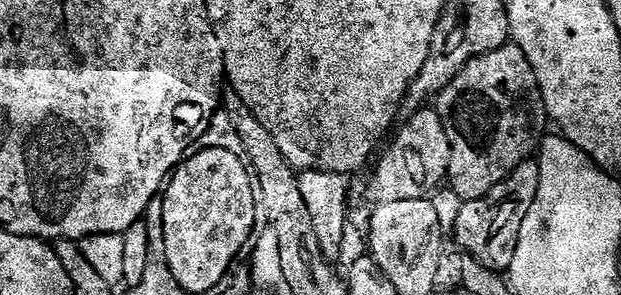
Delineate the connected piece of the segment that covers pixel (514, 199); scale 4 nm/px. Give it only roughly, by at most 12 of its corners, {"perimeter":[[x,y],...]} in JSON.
{"perimeter":[[523,160],[494,190],[463,201],[464,254],[507,273],[534,206],[540,165]]}

